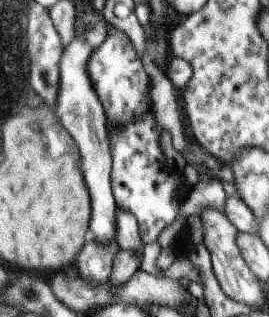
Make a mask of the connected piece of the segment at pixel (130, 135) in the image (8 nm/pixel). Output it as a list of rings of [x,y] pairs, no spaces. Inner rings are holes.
[[[153,110],[145,116],[139,116],[135,122],[110,128],[114,195],[118,208],[127,212],[131,210],[131,214],[137,218],[144,244],[157,242],[165,227],[169,228],[173,220],[181,216],[182,199],[185,197],[185,174],[175,164],[165,164],[167,158],[161,146],[163,129],[159,126]],[[173,186],[177,190],[175,200]]]

